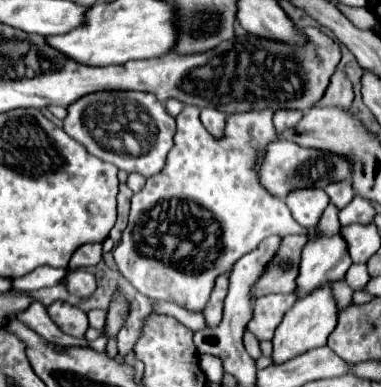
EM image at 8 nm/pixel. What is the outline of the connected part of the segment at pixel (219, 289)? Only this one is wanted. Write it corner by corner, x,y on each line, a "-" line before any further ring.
223,273
221,277
217,277
215,287
213,287
213,291
211,291
211,295
209,295
209,301
207,301
207,305
205,305
205,311
203,311
209,327
215,327
215,325
221,321
227,287
229,287
229,273

